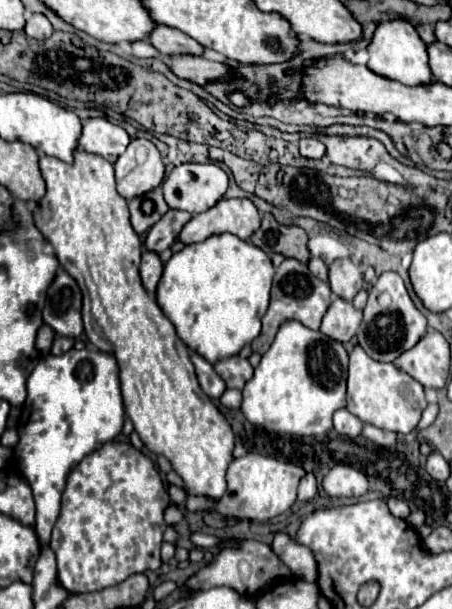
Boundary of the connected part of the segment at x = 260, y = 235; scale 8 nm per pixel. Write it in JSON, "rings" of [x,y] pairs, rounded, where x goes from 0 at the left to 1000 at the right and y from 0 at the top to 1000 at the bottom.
{"rings":[[[584,351],[575,374],[558,384],[553,397],[571,407],[580,407],[593,420],[624,417],[633,424],[655,424],[668,433],[681,433],[686,414],[681,414],[681,388],[659,371],[624,371],[606,361],[602,351]]]}

